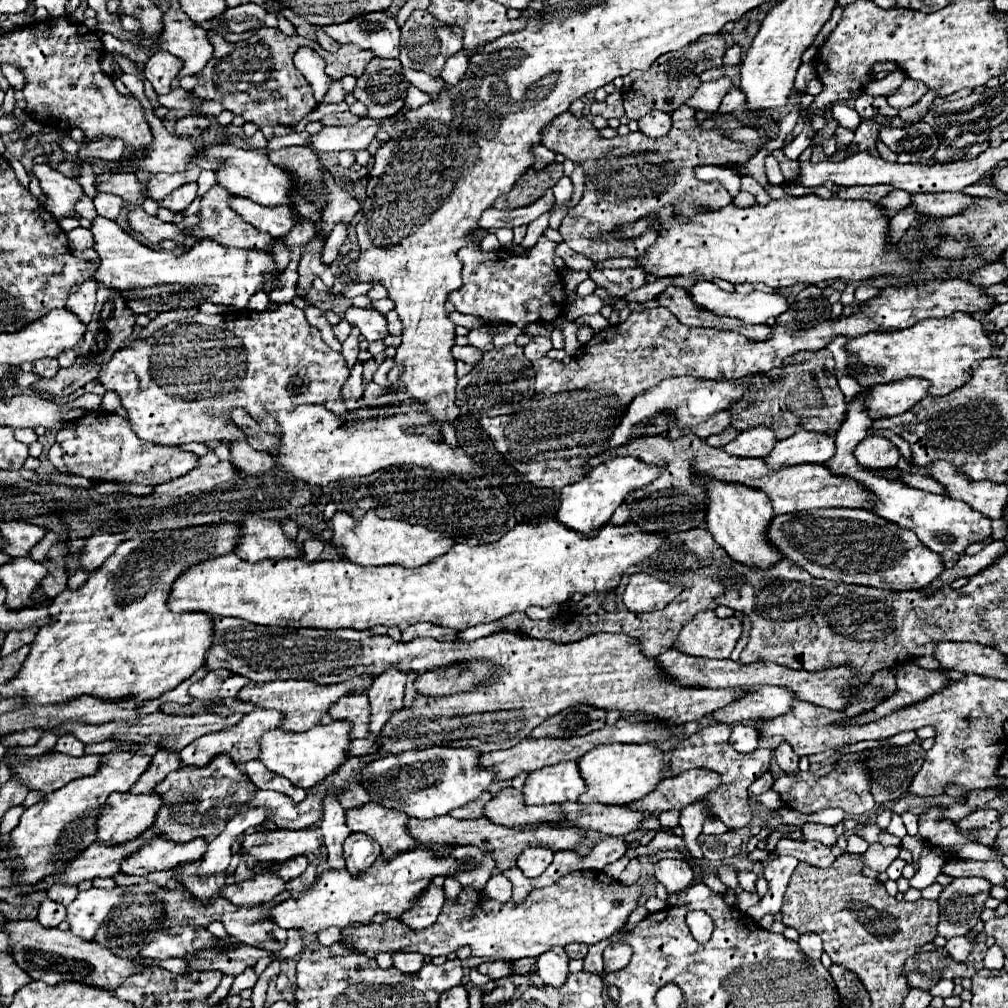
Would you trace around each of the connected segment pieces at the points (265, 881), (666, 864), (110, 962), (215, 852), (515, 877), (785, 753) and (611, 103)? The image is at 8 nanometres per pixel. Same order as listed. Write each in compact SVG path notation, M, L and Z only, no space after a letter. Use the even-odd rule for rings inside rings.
M259 872L239 884L227 884L223 888L223 896L239 906L257 906L271 902L279 892L287 890L287 880L283 880L277 872Z
M659 860L655 864L655 878L661 882L669 894L683 892L685 888L691 886L695 872L685 860Z
M19 920L7 922L5 932L11 936L11 956L15 962L33 978L45 984L57 982L81 982L87 986L103 988L113 992L117 986L125 982L125 978L139 974L145 964L137 964L135 958L121 958L113 954L109 948L103 948L99 942L85 942L71 932L61 932L59 928L43 928L37 920Z
M257 808L257 810L249 810L245 814L241 814L239 818L235 816L233 820L227 822L225 830L213 840L209 842L209 848L205 852L205 856L199 860L199 868L197 874L199 876L213 876L213 874L221 874L227 872L229 862L231 862L231 844L237 840L237 836L241 836L247 828L251 826L259 826L267 820L267 810L265 808Z
M517 866L505 870L503 876L509 878L511 884L513 884L513 896L511 896L511 902L513 902L513 904L521 904L521 902L527 898L527 894L537 886L535 880L523 876L523 872L519 872Z
M781 742L775 748L775 760L783 772L797 772L799 770L799 756L791 750L789 742L785 742L785 744Z
M619 92L609 94L603 102L593 102L591 104L591 114L599 114L603 118L621 118L625 114L623 110L623 96Z

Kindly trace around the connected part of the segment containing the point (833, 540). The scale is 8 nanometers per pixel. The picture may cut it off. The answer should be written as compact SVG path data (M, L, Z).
M825 508L815 512L779 514L767 526L767 542L815 578L863 584L885 590L927 588L943 570L941 554L919 544L915 532L877 516L871 510Z

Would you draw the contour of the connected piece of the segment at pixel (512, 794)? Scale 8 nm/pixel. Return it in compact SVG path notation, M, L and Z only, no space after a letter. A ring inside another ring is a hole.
M503 788L491 802L487 802L485 816L503 826L523 826L535 822L565 822L567 818L561 812L559 804L547 806L527 806L523 792L515 788Z

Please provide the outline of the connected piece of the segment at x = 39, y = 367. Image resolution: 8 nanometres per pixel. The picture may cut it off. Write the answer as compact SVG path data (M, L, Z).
M53 358L53 360L35 362L35 370L33 372L43 376L43 378L53 378L57 374L57 370L59 370L59 364L57 364L57 358Z

